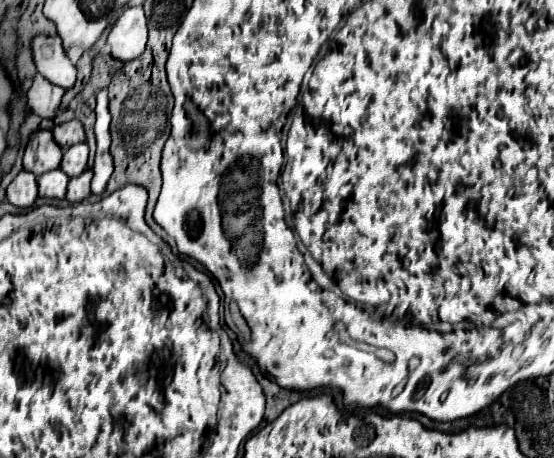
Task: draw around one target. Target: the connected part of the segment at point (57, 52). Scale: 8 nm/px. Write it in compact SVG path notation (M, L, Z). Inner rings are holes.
M38 35L32 41L34 49L34 63L38 73L44 75L50 83L72 89L76 83L76 65L68 59L60 37L46 37Z

